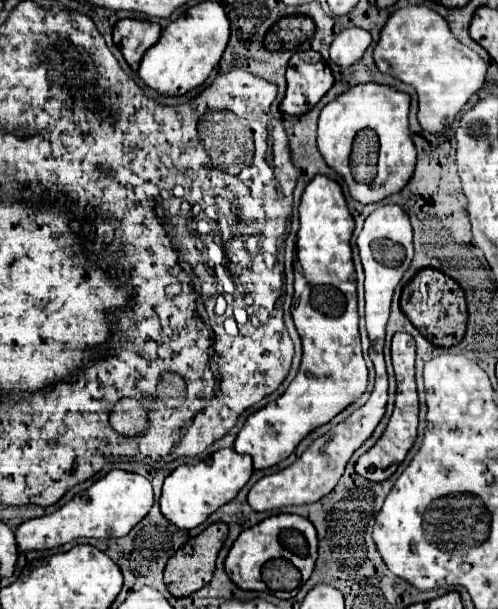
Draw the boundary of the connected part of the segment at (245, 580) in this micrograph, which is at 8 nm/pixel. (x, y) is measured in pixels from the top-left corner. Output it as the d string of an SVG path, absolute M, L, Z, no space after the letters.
M296 514L270 516L264 522L244 530L238 536L238 540L234 542L234 546L226 558L226 574L242 590L264 590L264 582L260 580L260 568L272 558L286 558L288 552L292 552L300 558L306 558L310 552L316 552L316 558L318 558L316 528L312 526L310 520L296 516Z

